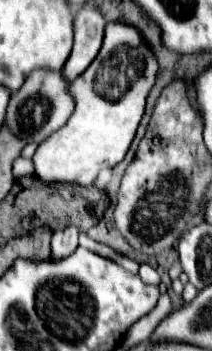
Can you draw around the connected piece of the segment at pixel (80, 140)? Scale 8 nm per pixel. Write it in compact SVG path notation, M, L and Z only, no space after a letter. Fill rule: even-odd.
M118 22L108 24L98 56L88 70L68 86L76 102L72 116L38 146L32 158L36 178L42 182L92 186L102 168L112 168L122 162L144 114L156 70L156 60L136 28ZM102 70L106 76L98 76Z

